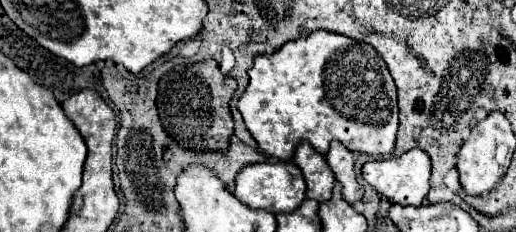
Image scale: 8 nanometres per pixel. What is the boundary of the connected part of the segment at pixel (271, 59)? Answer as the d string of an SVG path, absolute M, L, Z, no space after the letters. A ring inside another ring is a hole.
M318 30L318 32L312 32L308 38L286 42L272 56L256 56L254 58L254 66L248 70L248 76L250 76L250 84L248 84L246 92L242 94L242 98L238 100L238 110L240 110L240 114L242 114L244 122L246 122L248 132L258 142L260 150L264 150L266 154L270 154L270 156L274 156L274 158L278 158L282 162L290 162L292 156L294 156L296 146L302 140L310 142L322 156L328 152L328 146L330 146L332 140L342 142L350 152L364 152L364 154L374 154L374 156L390 156L394 152L394 146L396 146L396 130L398 130L398 94L396 94L396 84L394 84L394 80L392 80L392 76L388 72L386 62L380 58L380 54L370 44L350 40L348 36L342 36L342 34L336 34L336 32Z

